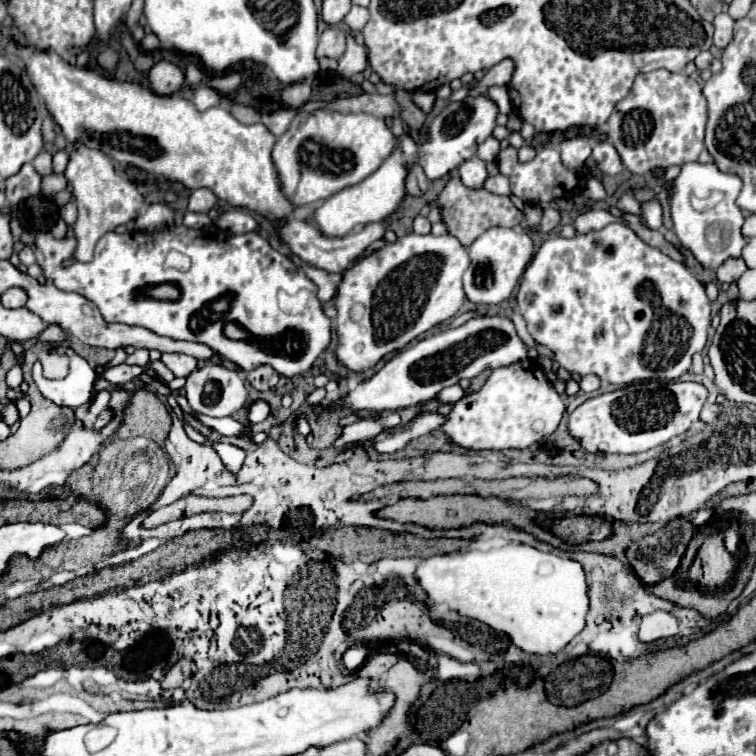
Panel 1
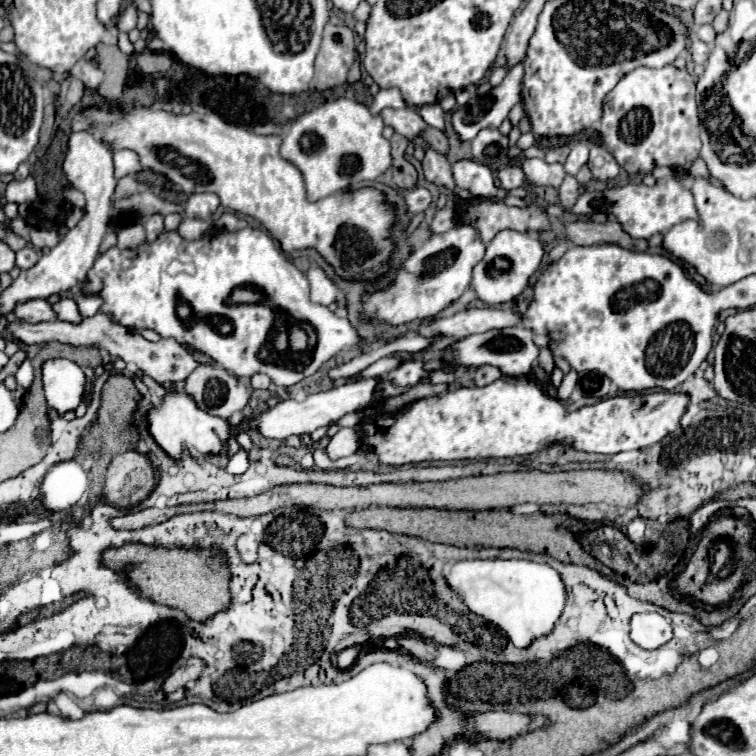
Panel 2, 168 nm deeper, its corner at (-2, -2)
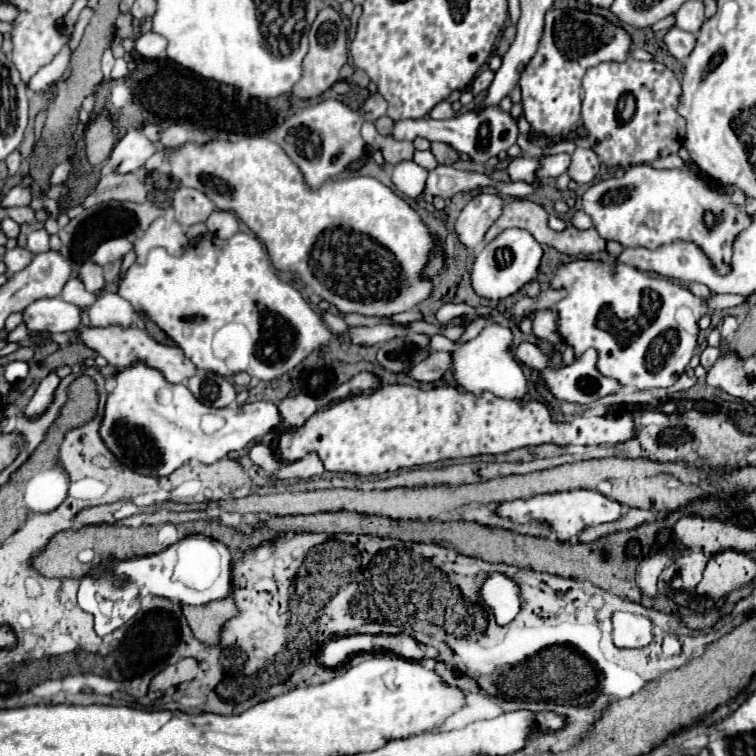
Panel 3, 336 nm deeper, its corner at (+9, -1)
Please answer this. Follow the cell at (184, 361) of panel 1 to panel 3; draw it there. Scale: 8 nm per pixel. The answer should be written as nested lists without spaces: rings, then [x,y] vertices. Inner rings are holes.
[[[81,327],[79,329],[79,341],[83,345],[87,345],[89,349],[97,351],[99,355],[103,355],[107,359],[107,363],[113,365],[113,367],[129,367],[137,361],[143,361],[143,363],[163,371],[163,375],[169,383],[185,383],[187,379],[191,379],[197,373],[197,367],[193,365],[193,361],[187,359],[179,347],[161,345],[155,339],[151,339],[143,329],[137,329],[137,327],[129,327],[129,329],[121,329],[121,327],[105,327],[105,329]]]

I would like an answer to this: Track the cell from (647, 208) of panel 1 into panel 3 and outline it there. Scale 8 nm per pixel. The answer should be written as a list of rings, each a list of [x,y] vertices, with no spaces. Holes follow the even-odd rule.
[[[647,163],[643,165],[633,165],[625,171],[623,177],[611,177],[605,181],[599,181],[591,185],[585,195],[583,195],[583,209],[587,215],[593,219],[593,227],[599,231],[599,235],[607,241],[619,241],[623,247],[647,247],[647,249],[657,249],[665,243],[673,241],[687,241],[687,243],[697,243],[701,247],[703,255],[713,263],[713,269],[719,275],[727,275],[731,267],[731,255],[733,255],[733,243],[737,235],[749,227],[753,221],[753,215],[745,213],[739,209],[739,205],[731,203],[725,199],[725,193],[715,189],[713,185],[707,183],[707,179],[699,177],[691,169],[655,169]],[[711,211],[717,219],[709,227],[705,223],[705,213]]]

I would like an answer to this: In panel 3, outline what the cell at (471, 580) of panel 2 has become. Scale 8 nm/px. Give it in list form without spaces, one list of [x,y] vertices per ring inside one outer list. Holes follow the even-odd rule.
[[[495,573],[485,579],[485,585],[481,589],[483,601],[493,609],[495,619],[499,625],[507,625],[513,621],[513,617],[521,609],[519,599],[519,587],[505,575]]]

